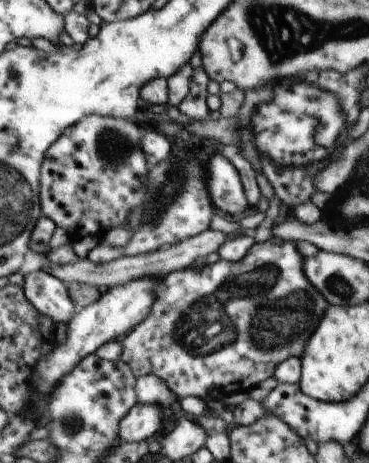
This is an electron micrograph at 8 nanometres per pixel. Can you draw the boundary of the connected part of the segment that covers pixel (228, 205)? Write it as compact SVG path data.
M215 155L208 161L207 183L213 204L218 206L221 214L237 215L250 208L240 176L236 173L235 167L223 155Z

